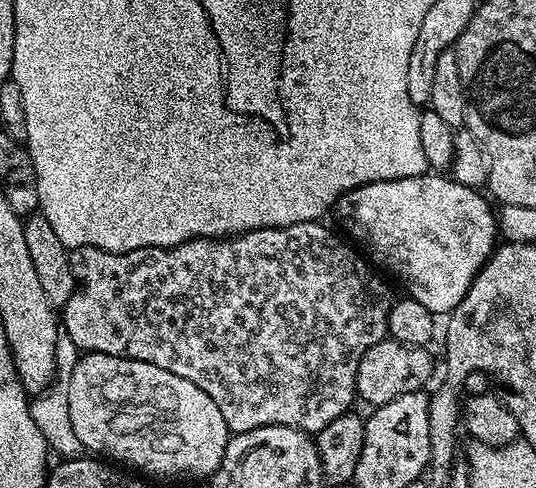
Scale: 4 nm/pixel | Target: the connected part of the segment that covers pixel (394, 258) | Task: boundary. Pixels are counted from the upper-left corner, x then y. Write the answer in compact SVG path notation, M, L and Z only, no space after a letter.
M441 173L358 183L355 189L337 198L335 216L345 226L344 234L364 248L368 258L382 272L390 271L401 278L402 285L409 290L406 291L408 298L419 301L434 317L445 317L463 301L467 289L471 289L475 277L499 243L498 216L489 208L490 200L481 194L478 188L459 185L452 177Z

